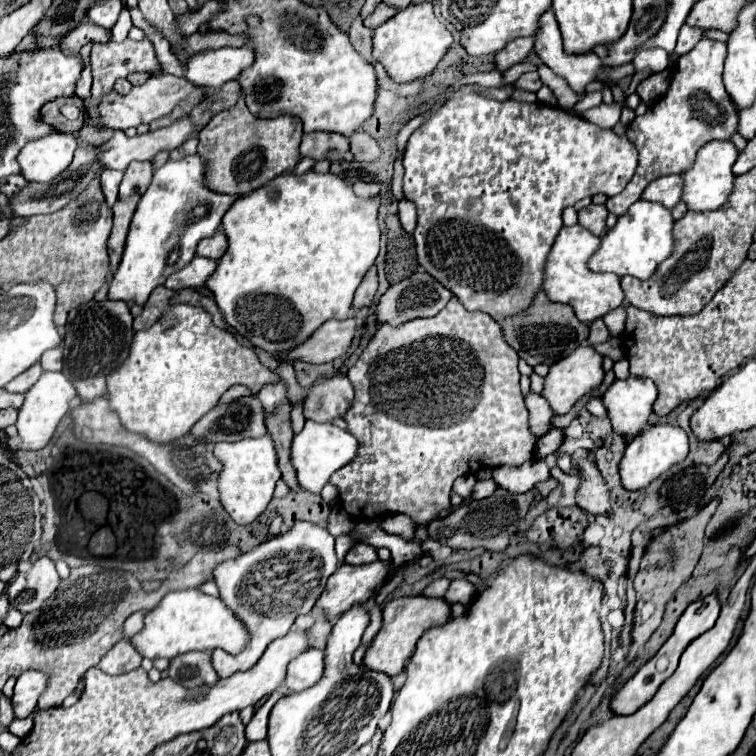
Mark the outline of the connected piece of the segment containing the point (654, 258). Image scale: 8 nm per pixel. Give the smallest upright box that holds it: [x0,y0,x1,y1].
[588,201,674,279]

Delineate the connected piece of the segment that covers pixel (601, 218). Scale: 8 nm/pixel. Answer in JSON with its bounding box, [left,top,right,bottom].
[578,205,608,235]

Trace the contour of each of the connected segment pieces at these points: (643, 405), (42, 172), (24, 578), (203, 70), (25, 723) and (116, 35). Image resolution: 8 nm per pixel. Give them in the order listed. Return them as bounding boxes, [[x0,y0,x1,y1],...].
[[602,375,658,437],[18,133,76,183],[8,557,60,613],[186,47,254,89],[8,713,36,739],[112,7,132,41]]

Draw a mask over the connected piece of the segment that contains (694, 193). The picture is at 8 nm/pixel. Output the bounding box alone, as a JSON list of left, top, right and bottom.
[682,141,740,211]

